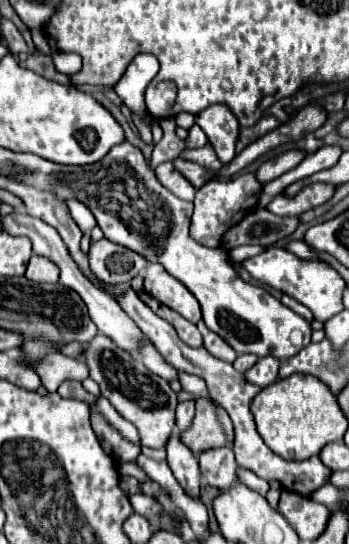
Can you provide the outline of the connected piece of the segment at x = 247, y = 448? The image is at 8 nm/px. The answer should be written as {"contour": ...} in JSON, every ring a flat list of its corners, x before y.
{"contour":[[126,289,122,295,116,297,120,307,136,321,136,325,146,333,146,337,150,337,150,341,154,341,158,353,178,371,182,373,190,373,190,375,196,375,200,379,206,381,206,387,208,387,208,393,210,397,220,403,230,419,232,419,232,425,234,425,234,455,236,455,236,463,240,467,246,467,250,471,254,471,258,477,270,481,270,479,276,479,280,481,282,489,286,491,292,491,292,493,300,493,304,497,310,497,312,491,316,491,320,485,324,485,328,481,328,475,330,471,324,469,322,461,318,461,318,457,310,457,310,459,304,459,304,461,286,461,282,457,278,457,276,453,272,453,266,443,262,441,262,437,258,435,256,431,256,425,254,425,254,417,250,413,250,401,254,399,254,395,262,389,258,385,252,385,244,379,244,373,238,373,232,363,226,363,226,361,218,361,216,357,212,357,206,349,202,347,188,347,186,343,182,343,174,331,174,327,170,323,166,323,162,317,158,317,146,303,142,303,142,299,138,297,138,293,134,289]]}

